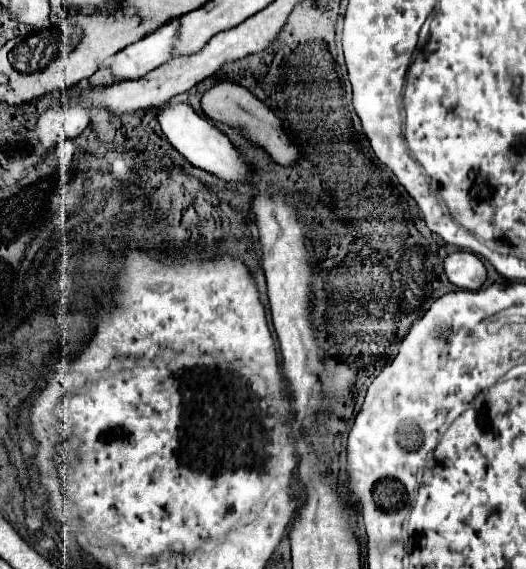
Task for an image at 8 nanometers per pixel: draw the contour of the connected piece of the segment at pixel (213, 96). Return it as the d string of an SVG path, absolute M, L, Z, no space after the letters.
M228 81L216 83L212 89L204 91L200 105L202 105L202 111L206 113L206 117L210 117L212 121L222 121L232 127L240 127L242 133L252 143L260 145L278 165L294 165L296 163L298 151L292 147L288 137L282 133L280 119L262 101L258 101L246 87L240 87L240 85L228 83Z

